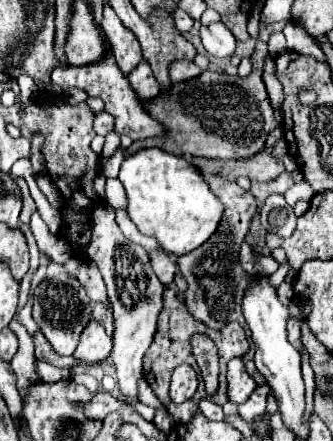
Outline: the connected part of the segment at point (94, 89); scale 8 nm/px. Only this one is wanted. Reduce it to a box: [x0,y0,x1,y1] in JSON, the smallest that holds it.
[51,39,165,141]

